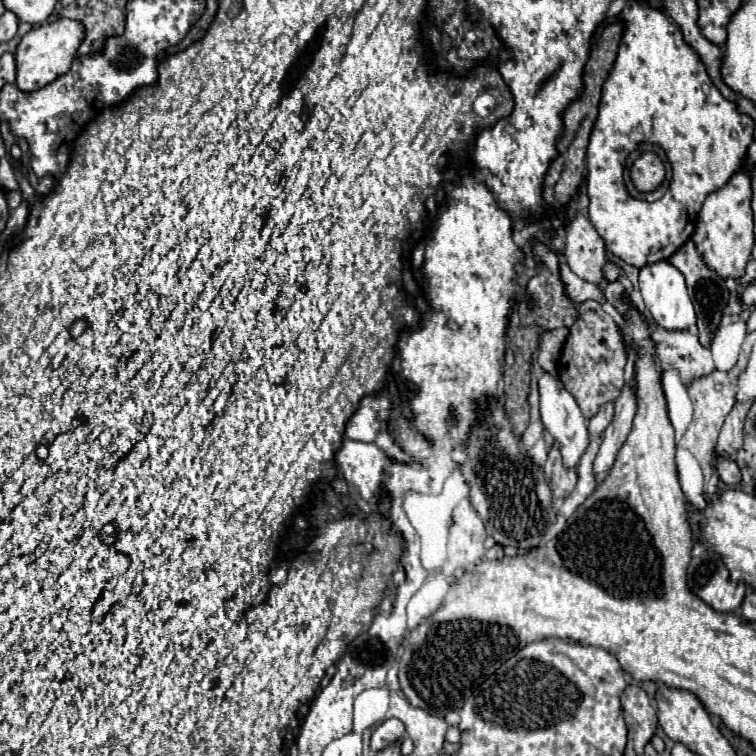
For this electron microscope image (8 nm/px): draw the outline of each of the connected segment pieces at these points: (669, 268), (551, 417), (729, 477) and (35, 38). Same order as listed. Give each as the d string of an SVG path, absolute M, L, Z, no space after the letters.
M669 261L645 265L639 273L639 287L645 299L647 311L657 321L657 325L661 325L667 331L687 331L689 327L695 325L695 311L685 287L685 277Z
M543 373L539 379L539 393L541 393L541 419L545 429L553 435L555 443L559 445L561 457L563 457L563 467L573 469L579 465L579 459L583 457L587 445L589 445L589 433L587 433L587 423L581 415L581 409L577 401L571 397L571 393L565 391L563 383L559 377L551 377Z
M719 457L715 467L719 469L719 477L721 477L723 483L737 485L741 481L741 471L739 471L739 467L737 467L735 461L729 461L727 457Z
M57 19L53 23L43 23L37 29L31 29L21 39L21 43L17 45L17 51L15 51L15 59L17 59L15 85L21 91L35 91L35 89L49 85L63 73L67 73L67 69L71 69L71 63L73 63L83 39L85 39L85 25L77 19Z

